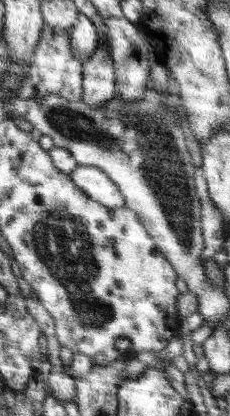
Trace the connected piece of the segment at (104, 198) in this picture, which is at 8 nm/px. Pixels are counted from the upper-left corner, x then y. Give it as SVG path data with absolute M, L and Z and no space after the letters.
M78 165L71 173L72 182L93 201L110 208L125 205L117 184L102 170L92 165Z

